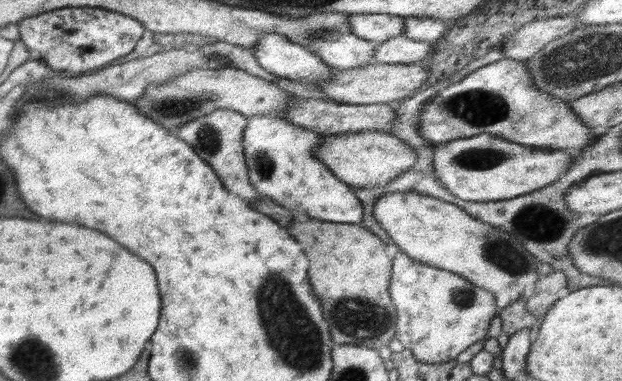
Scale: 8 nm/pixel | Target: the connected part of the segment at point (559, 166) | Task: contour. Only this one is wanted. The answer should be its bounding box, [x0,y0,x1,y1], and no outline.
[433,134,576,202]

